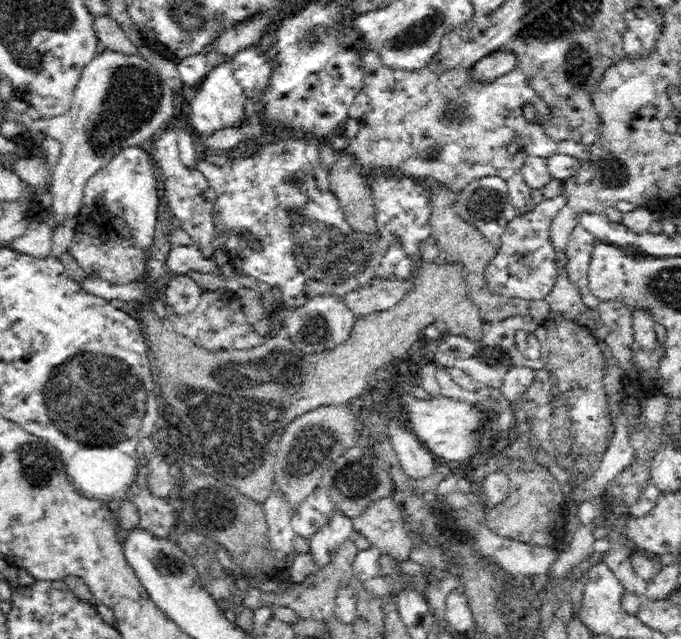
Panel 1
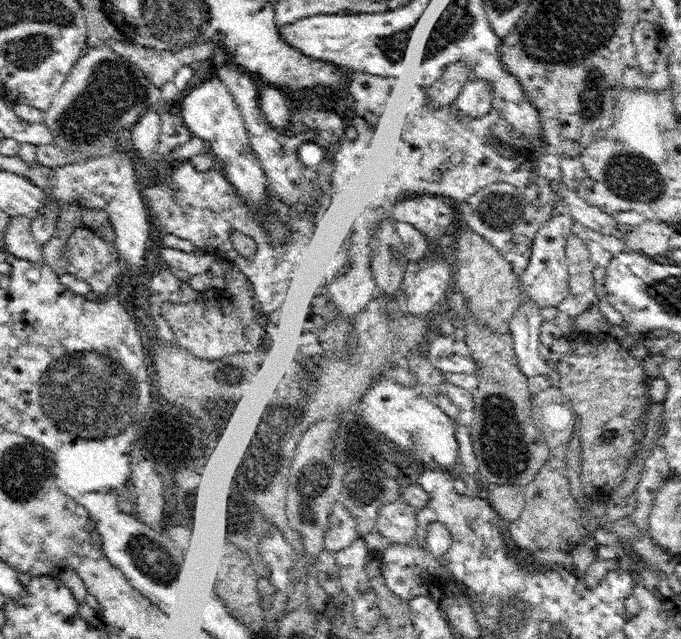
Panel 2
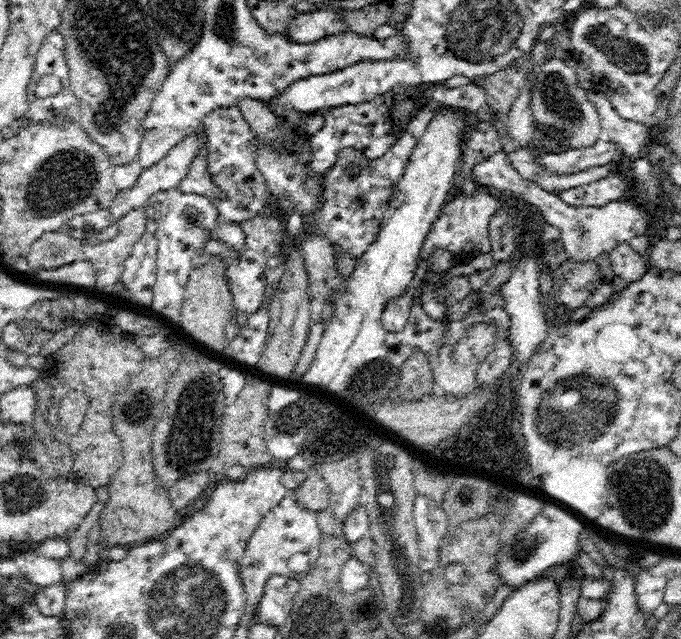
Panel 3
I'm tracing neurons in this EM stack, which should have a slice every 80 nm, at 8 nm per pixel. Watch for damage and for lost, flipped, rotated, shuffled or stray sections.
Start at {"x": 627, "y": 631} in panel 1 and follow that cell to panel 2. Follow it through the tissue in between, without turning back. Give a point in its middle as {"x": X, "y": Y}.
{"x": 513, "y": 603}

